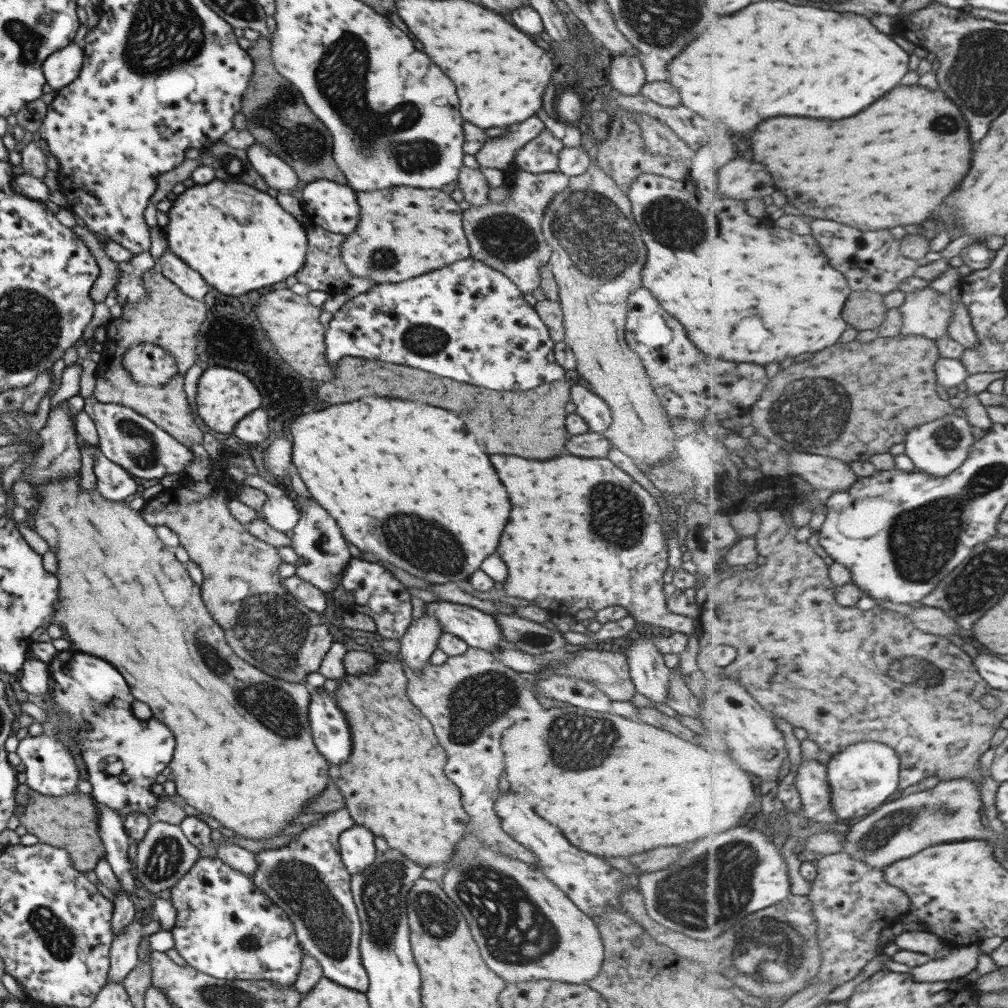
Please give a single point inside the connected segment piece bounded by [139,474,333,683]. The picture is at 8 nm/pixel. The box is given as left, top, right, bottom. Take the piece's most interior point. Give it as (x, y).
(264, 624)

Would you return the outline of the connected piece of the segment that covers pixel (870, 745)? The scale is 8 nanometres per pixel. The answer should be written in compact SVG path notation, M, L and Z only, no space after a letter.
M858 742L836 754L828 764L832 783L832 801L840 818L858 818L871 815L900 790L903 758L899 751L884 742Z

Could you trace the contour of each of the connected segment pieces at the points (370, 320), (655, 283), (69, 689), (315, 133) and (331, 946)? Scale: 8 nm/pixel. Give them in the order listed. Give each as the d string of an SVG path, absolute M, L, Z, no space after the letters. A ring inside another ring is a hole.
M472 257L465 258L454 262L454 264L439 268L412 277L408 280L397 283L384 283L374 286L365 293L358 294L352 298L348 298L326 326L325 343L326 354L330 364L336 364L340 358L344 356L356 356L356 358L380 358L380 360L398 364L408 365L413 369L420 369L444 378L452 378L458 382L466 382L466 384L474 384L474 386L484 386L490 390L528 390L541 385L542 383L551 383L564 378L566 369L562 368L554 356L554 342L549 334L548 327L542 322L542 319L536 313L535 308L526 302L523 292L499 270L493 269L491 266L484 264Z
M644 174L632 182L626 194L647 246L641 286L658 298L662 308L680 322L688 338L705 355L768 366L770 362L784 362L794 356L826 350L826 346L838 344L850 327L844 318L844 304L850 301L854 289L848 275L830 264L814 234L800 236L790 234L786 228L774 228L770 217L765 218L768 226L756 226L752 230L745 201L727 200L714 187L696 198L690 192L689 179L676 181ZM740 342L748 342L748 352L742 350Z
M76 650L57 652L48 663L54 679L52 696L57 706L70 714L72 724L83 726L80 750L88 769L88 782L93 786L95 803L116 810L123 819L128 814L144 814L151 820L160 800L152 792L156 776L169 766L174 750L174 736L162 722L140 720L132 712L134 696L122 674L106 660Z
M266 37L258 38L247 54L252 58L254 73L244 92L241 112L246 117L246 128L254 136L255 142L266 146L276 156L284 159L284 162L288 162L296 170L298 178L304 182L314 182L316 178L328 178L329 181L346 184L347 178L344 178L343 173L340 174L332 158L330 132L314 113L308 110L308 106L302 100L302 94L294 88L294 84L284 76L278 75L273 64L270 40ZM278 86L282 86L282 92L276 92ZM262 100L266 100L268 106L262 106Z
M346 808L324 814L286 846L256 853L258 870L251 879L289 916L300 945L316 958L323 976L365 994L369 978L360 952L362 927L351 891L351 874L339 852L340 833L354 824Z

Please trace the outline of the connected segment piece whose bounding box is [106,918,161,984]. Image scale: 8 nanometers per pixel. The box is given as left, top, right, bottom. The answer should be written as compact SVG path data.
M158 918L147 925L132 920L128 926L122 928L122 932L113 936L107 984L116 984L116 982L123 984L124 978L136 968L139 962L138 948L140 948L142 937L150 936L158 931L161 931Z

